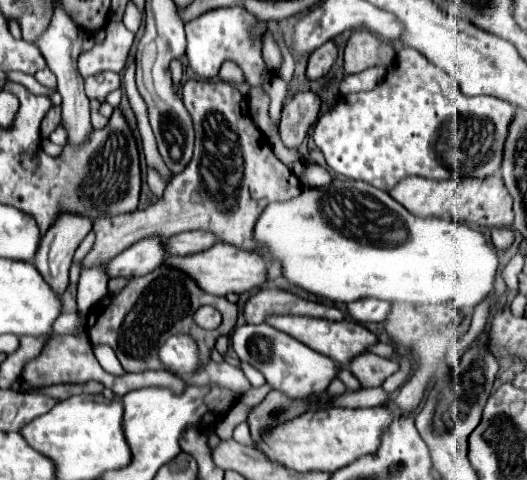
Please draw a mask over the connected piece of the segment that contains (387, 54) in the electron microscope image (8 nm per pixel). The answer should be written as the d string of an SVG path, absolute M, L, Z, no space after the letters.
M360 30L354 32L344 50L344 68L346 74L358 74L372 66L392 66L396 52L390 44L380 42L372 32Z

